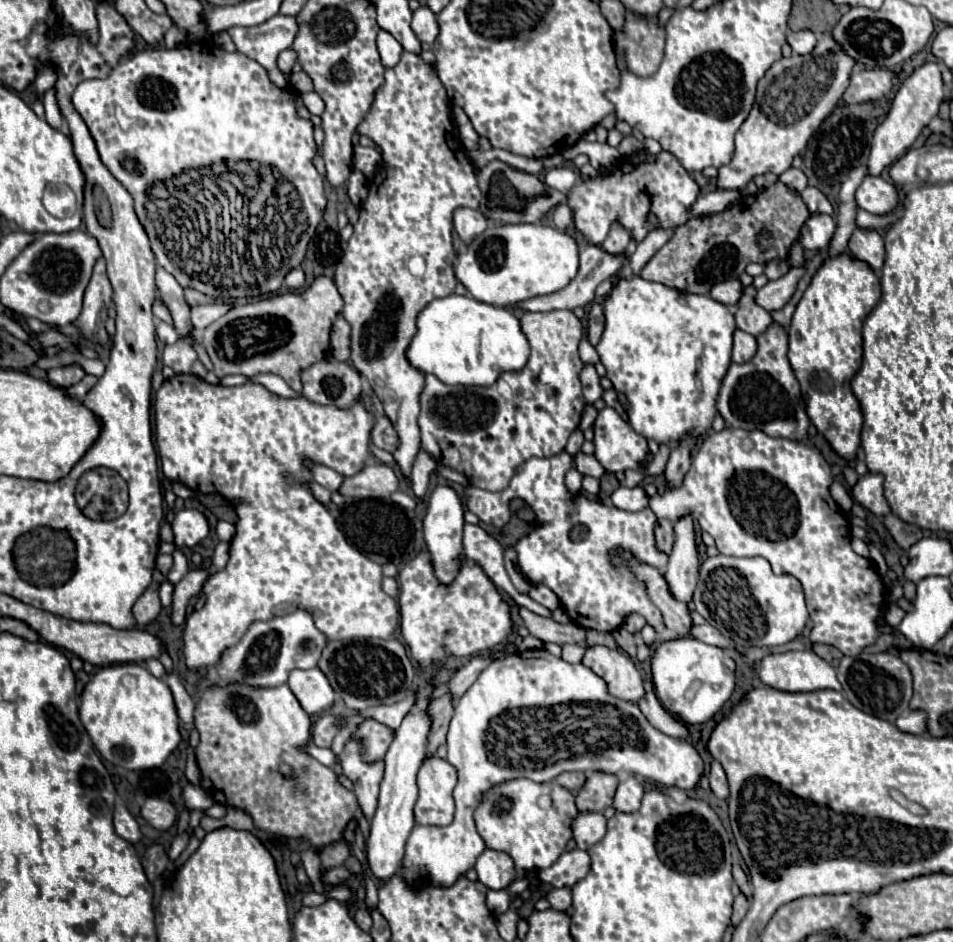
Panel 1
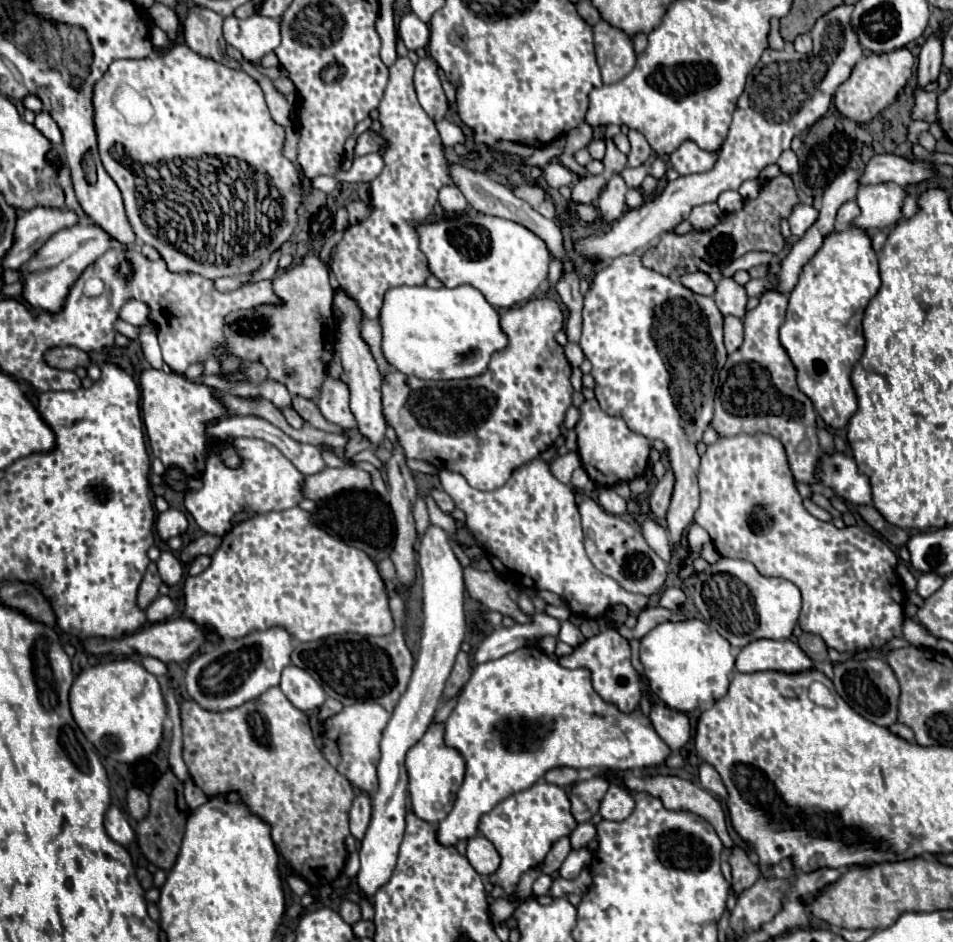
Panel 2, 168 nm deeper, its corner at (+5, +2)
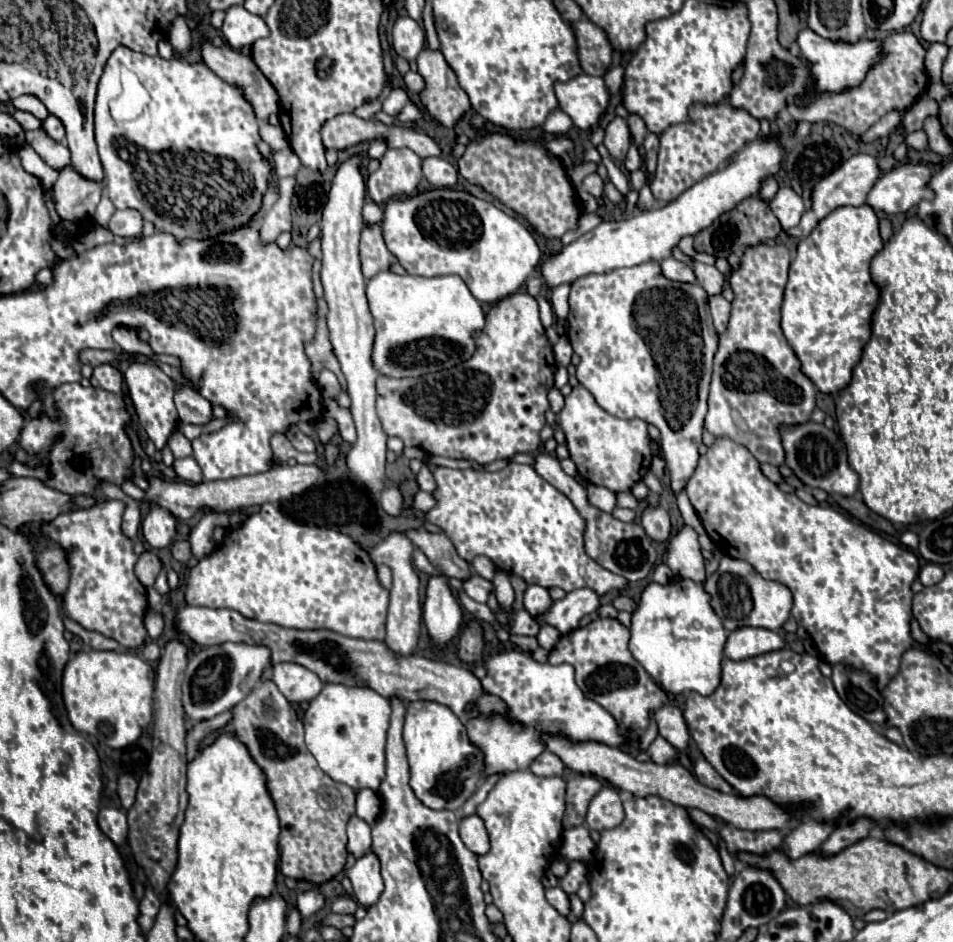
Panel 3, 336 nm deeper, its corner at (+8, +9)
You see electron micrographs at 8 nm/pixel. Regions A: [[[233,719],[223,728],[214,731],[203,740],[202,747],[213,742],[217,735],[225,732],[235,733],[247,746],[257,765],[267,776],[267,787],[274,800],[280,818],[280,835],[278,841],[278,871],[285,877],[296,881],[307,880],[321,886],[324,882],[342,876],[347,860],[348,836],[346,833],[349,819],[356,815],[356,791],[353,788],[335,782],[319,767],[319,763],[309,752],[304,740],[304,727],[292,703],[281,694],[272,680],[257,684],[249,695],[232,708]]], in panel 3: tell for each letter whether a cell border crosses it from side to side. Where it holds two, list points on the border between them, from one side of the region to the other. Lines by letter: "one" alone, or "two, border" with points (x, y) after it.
A: one

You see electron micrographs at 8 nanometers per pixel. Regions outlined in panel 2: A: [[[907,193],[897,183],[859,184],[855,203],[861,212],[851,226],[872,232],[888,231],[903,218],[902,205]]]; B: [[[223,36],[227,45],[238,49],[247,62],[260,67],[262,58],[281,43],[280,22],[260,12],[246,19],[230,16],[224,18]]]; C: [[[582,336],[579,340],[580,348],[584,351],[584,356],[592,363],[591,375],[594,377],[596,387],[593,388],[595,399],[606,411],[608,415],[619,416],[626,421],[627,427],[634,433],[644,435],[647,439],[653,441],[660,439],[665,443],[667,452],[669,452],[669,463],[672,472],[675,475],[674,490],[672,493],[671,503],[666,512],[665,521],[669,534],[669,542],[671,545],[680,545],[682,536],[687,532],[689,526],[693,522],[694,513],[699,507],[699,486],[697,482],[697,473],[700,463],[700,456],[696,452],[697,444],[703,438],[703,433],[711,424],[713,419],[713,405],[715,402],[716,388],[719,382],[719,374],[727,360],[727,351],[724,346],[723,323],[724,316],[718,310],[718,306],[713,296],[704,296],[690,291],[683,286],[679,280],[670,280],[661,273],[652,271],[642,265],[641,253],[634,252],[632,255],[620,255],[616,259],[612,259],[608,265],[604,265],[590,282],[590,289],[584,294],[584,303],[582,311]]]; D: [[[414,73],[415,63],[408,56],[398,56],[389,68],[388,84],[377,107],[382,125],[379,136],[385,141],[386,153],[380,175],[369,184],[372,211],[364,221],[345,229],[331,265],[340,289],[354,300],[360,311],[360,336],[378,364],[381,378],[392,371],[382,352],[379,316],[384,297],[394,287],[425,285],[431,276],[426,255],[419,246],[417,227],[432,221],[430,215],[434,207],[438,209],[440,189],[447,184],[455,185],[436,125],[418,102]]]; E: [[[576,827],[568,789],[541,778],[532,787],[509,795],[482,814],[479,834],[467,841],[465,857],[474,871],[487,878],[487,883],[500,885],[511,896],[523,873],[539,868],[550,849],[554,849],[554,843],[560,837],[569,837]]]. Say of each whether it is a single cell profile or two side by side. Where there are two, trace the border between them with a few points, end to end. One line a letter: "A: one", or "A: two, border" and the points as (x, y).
A: one
B: one
C: one
D: one
E: two, border (479, 834), (484, 836), (493, 845), (500, 858), (496, 870), (486, 877)

